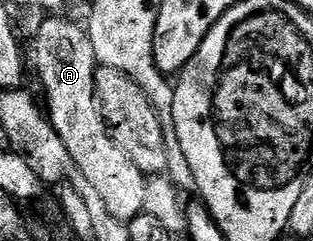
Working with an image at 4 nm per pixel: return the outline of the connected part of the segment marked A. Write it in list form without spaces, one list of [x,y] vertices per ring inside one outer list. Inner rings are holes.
[[[64,16],[45,17],[48,19],[37,28],[36,43],[32,46],[36,53],[36,70],[48,97],[46,114],[58,136],[62,136],[66,152],[74,156],[74,164],[78,164],[82,176],[86,176],[102,195],[106,208],[110,208],[110,216],[118,216],[118,220],[128,223],[134,216],[144,213],[148,178],[108,135],[108,127],[96,104],[94,76],[98,63],[87,29],[81,23],[79,26],[60,17]]]

